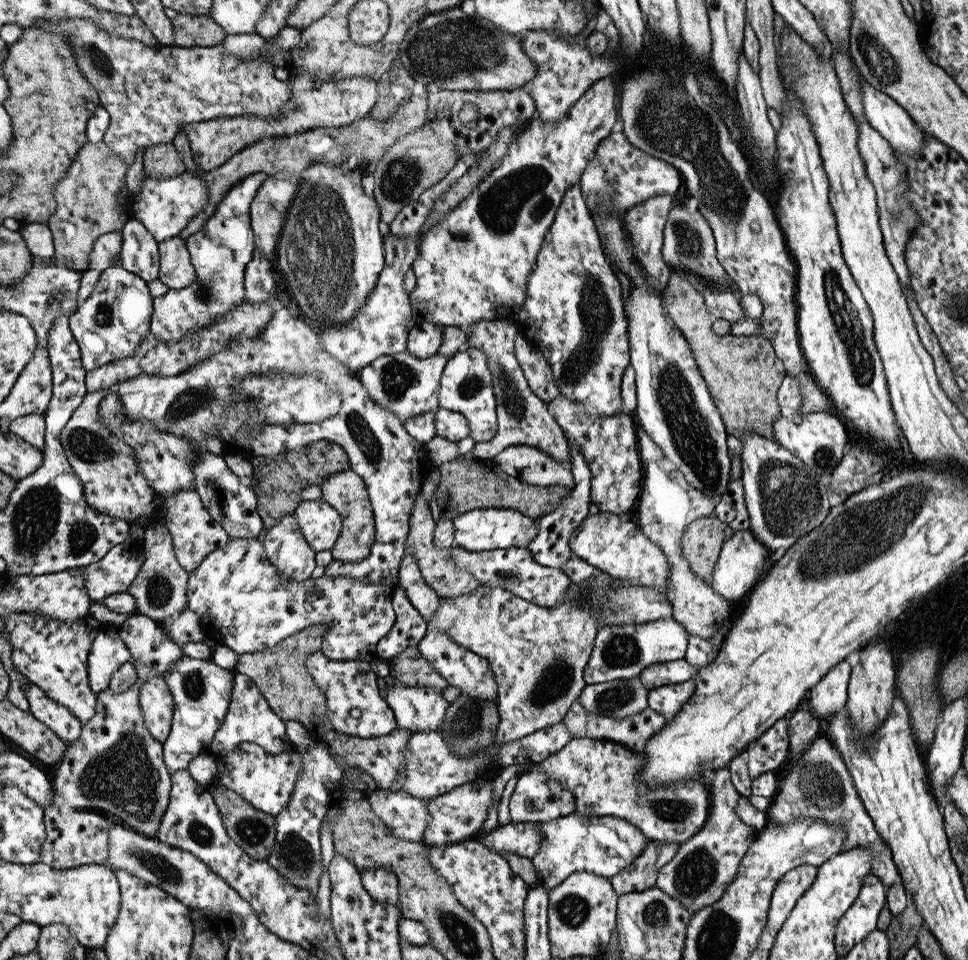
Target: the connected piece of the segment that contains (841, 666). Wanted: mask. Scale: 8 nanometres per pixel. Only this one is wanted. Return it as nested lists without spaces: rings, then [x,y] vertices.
[[[839,662],[817,686],[813,686],[809,704],[819,720],[829,720],[829,716],[845,708],[851,672],[853,668],[847,662]]]

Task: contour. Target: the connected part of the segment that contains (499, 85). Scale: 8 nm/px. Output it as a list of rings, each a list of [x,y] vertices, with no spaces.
[[[461,8],[427,14],[413,24],[399,46],[399,62],[407,74],[425,86],[441,82],[443,90],[509,90],[509,86],[525,88],[535,76],[533,60],[519,48],[515,36],[495,28],[489,20],[467,16]]]

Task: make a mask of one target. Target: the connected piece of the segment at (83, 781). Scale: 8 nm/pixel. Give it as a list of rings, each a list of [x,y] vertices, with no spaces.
[[[129,660],[129,664],[133,664],[135,672],[137,672],[137,680],[125,690],[125,692],[113,692],[113,690],[105,690],[101,692],[101,696],[97,696],[97,710],[95,710],[95,716],[89,718],[87,722],[83,722],[83,728],[81,728],[81,736],[73,742],[73,744],[67,744],[67,752],[65,756],[57,762],[53,774],[51,774],[51,802],[49,806],[45,808],[45,832],[47,832],[47,838],[45,838],[45,844],[41,846],[41,864],[45,866],[53,866],[57,870],[69,870],[69,868],[77,868],[77,866],[85,866],[85,864],[93,864],[93,866],[101,866],[107,858],[107,846],[109,846],[109,820],[105,816],[97,816],[97,814],[89,814],[89,812],[71,812],[69,810],[111,810],[113,816],[119,816],[123,820],[123,824],[127,824],[127,828],[131,828],[133,832],[139,832],[143,834],[145,838],[155,838],[157,830],[161,828],[161,818],[165,818],[165,810],[169,810],[169,802],[171,802],[171,796],[173,796],[173,776],[165,764],[165,754],[163,754],[163,742],[155,740],[151,736],[151,732],[145,728],[145,720],[143,720],[143,712],[141,712],[141,706],[139,706],[139,690],[141,686],[145,686],[145,682],[149,682],[151,678],[159,678],[161,672],[155,670],[155,668],[149,668],[147,664],[139,662],[139,660]]]

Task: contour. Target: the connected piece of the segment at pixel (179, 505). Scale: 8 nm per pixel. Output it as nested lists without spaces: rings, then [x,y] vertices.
[[[181,488],[177,492],[161,492],[159,494],[159,500],[155,502],[155,508],[147,518],[143,516],[135,516],[129,520],[129,524],[133,526],[149,526],[149,524],[159,524],[163,522],[169,530],[171,530],[171,536],[173,536],[173,542],[175,542],[175,554],[177,554],[177,560],[179,564],[189,572],[189,576],[193,576],[193,572],[201,566],[201,562],[213,552],[213,550],[219,550],[221,546],[225,546],[229,542],[229,534],[227,530],[217,522],[213,520],[213,516],[209,514],[209,510],[205,508],[201,496],[193,490],[193,488]]]

